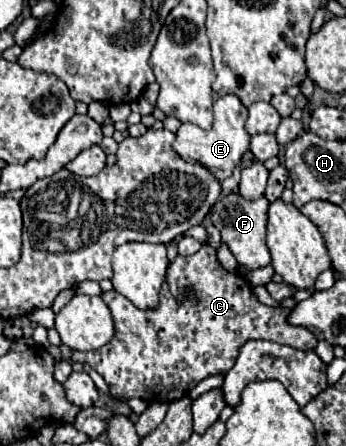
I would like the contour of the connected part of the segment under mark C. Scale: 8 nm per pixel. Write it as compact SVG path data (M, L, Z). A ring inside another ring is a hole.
M203 245L195 255L181 257L173 263L169 263L165 283L159 289L159 307L157 309L137 309L127 297L119 295L115 289L101 293L101 299L111 309L111 317L115 323L115 335L113 339L95 349L95 351L72 351L71 360L81 364L87 364L93 371L97 371L107 387L109 397L117 401L129 401L133 397L139 397L147 403L171 403L181 397L185 397L199 381L203 381L209 375L227 373L239 355L239 349L249 339L269 339L275 343L283 343L295 349L315 349L317 339L309 329L299 325L289 325L289 309L285 307L267 307L263 305L249 285L247 279L243 279L237 273L229 273L221 267L217 261L217 251L211 245Z

